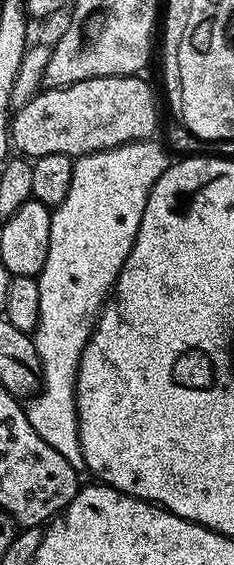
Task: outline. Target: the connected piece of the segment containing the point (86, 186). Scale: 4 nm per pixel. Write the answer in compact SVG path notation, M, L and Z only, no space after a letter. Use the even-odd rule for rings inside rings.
M155 138L143 139L137 143L79 156L72 165L70 193L66 193L66 197L52 211L50 249L46 253L46 265L38 276L38 325L34 332L36 352L40 358L41 384L39 393L27 400L26 410L30 425L34 425L46 445L54 445L54 449L58 449L58 453L62 453L62 457L66 457L66 461L70 461L77 469L84 467L76 412L78 365L88 339L92 336L92 328L134 245L150 189L154 189L158 177L162 177L164 170L170 166L165 144L156 142Z

